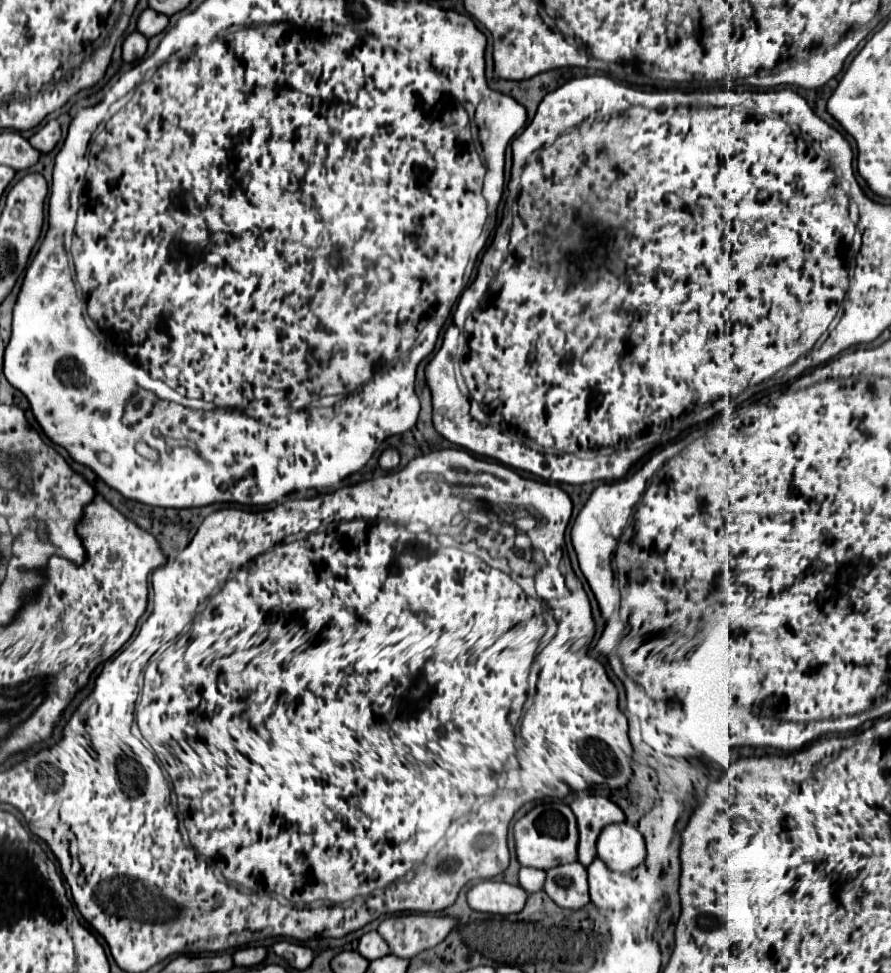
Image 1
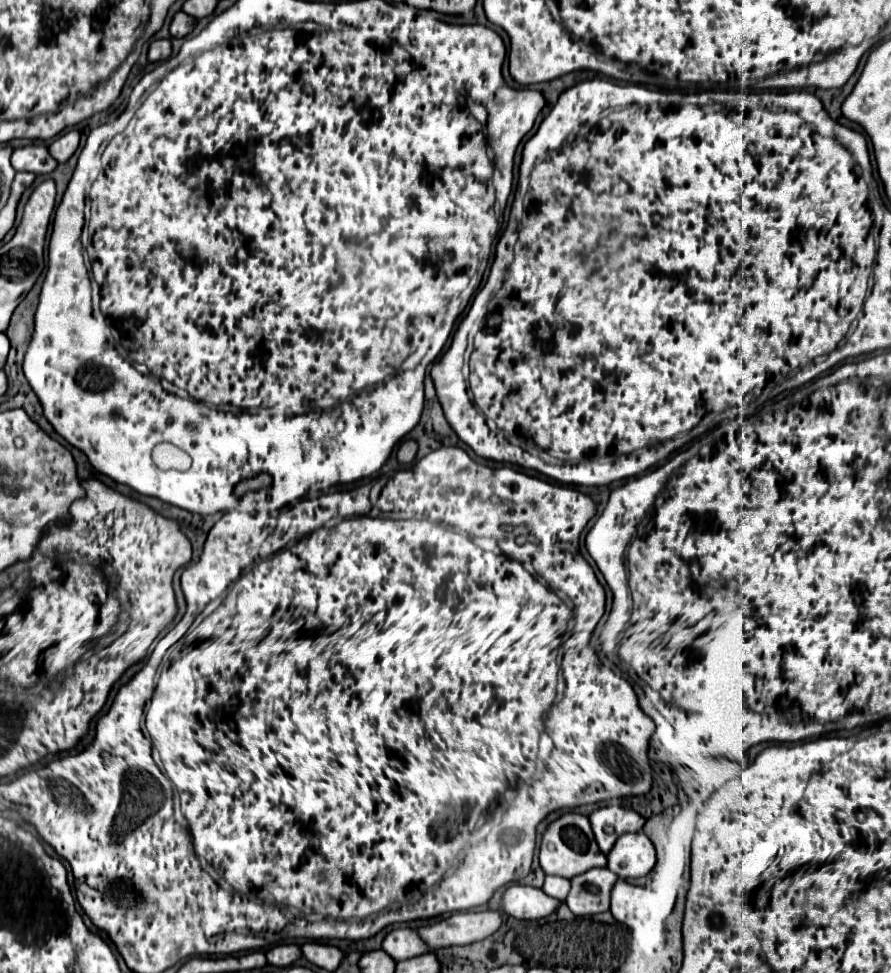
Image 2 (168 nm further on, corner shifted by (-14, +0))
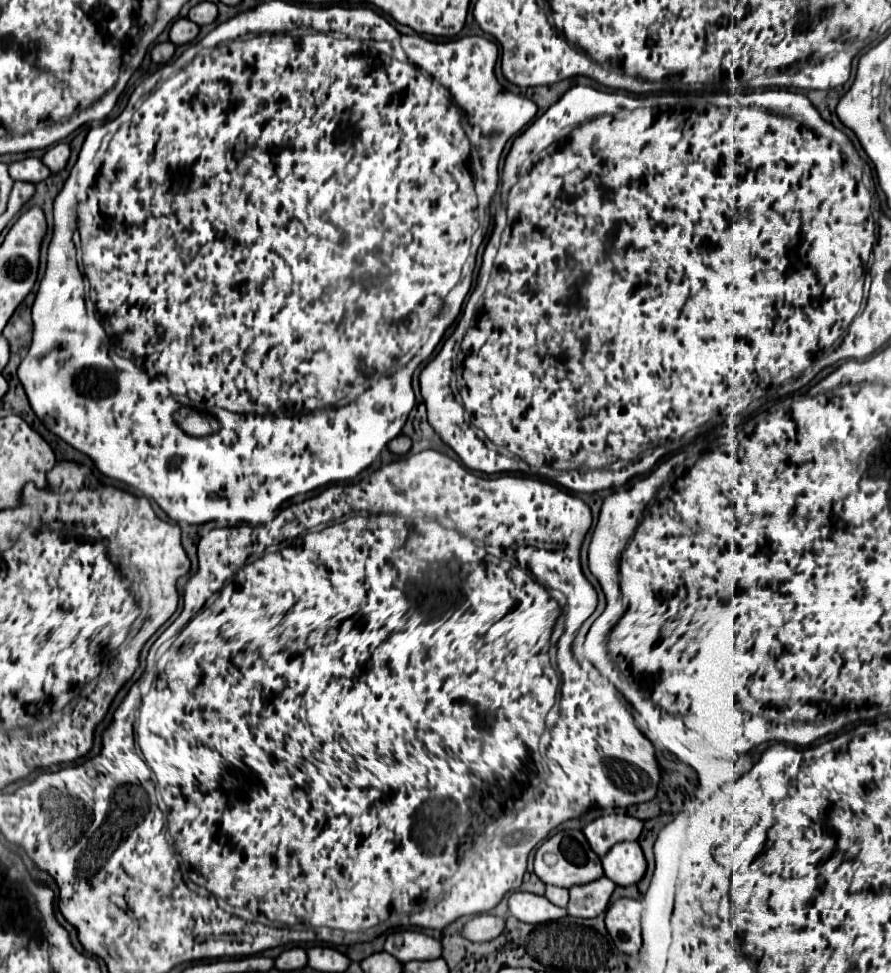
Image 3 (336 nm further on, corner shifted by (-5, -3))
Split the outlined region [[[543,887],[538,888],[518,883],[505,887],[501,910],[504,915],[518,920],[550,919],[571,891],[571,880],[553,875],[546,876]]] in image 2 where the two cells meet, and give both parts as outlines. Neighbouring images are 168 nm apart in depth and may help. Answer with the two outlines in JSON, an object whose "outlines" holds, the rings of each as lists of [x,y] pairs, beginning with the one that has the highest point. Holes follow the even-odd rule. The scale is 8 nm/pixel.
{"outlines":[[[[553,875],[546,876],[543,887],[541,887],[549,897],[553,897],[558,901],[565,902],[571,891],[571,880],[565,877],[557,877]]],[[[518,883],[505,887],[503,893],[503,914],[518,920],[550,919],[553,917],[550,915],[556,915],[559,908],[564,905],[562,901],[549,897],[542,888]]]]}

